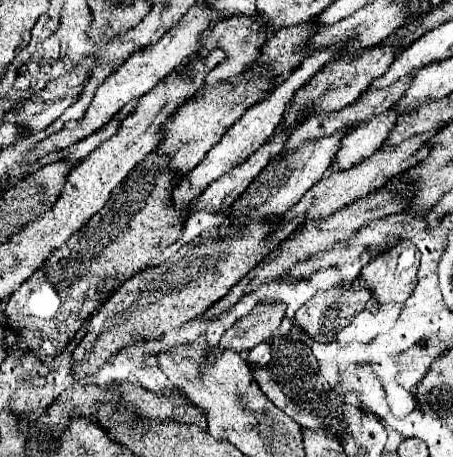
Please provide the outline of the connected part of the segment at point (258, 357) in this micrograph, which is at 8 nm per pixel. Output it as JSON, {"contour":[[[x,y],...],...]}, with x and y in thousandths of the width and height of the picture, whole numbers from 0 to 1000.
{"contour":[[[576,751],[567,759],[558,759],[545,777],[541,777],[541,790],[563,803],[563,807],[576,807],[581,799],[589,799],[598,786],[598,759],[589,751]]]}

